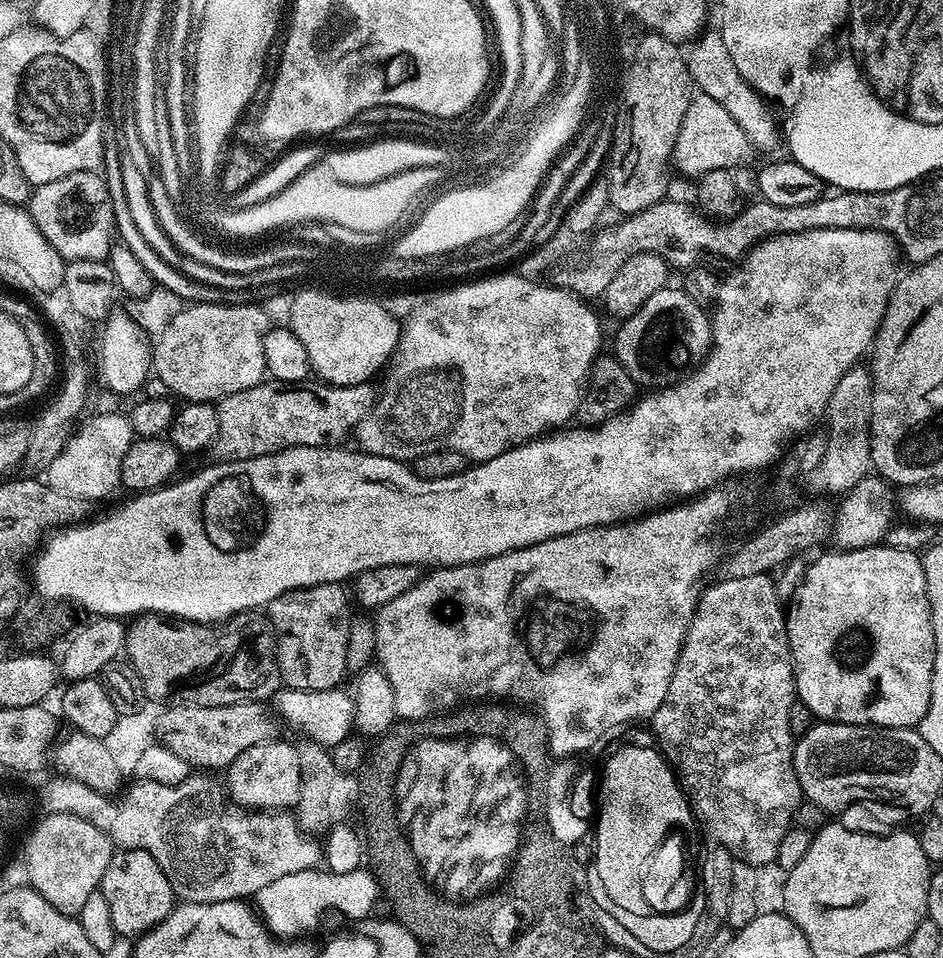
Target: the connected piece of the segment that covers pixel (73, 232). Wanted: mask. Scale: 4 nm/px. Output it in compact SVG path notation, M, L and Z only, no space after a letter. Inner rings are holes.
M95 171L75 172L54 182L35 185L26 207L34 218L34 226L42 230L42 238L54 246L65 262L107 261L114 240L114 221L110 194L104 185L103 175Z

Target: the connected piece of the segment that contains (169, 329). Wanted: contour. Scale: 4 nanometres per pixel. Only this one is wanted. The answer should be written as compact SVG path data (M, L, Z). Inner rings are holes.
M222 302L189 303L181 307L179 314L165 326L152 348L152 367L154 374L169 386L173 397L181 396L184 402L219 402L225 396L238 394L238 390L250 390L265 379L267 364L264 346L254 346L254 338L250 346L240 342L242 312L236 316L232 316L231 310L226 312L226 305Z

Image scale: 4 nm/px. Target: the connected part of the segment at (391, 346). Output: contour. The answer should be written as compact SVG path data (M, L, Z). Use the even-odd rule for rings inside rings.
M302 288L295 293L292 300L292 333L306 346L306 354L310 354L312 372L323 383L333 384L335 388L345 388L355 384L367 384L372 375L387 362L393 359L400 342L401 321L396 321L393 309L389 306L366 304L363 301L332 300L330 296L316 296L316 292L305 292Z

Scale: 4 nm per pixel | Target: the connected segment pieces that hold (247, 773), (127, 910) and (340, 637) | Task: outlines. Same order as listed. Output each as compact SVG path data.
M283 738L268 740L264 744L251 746L250 749L244 750L238 758L232 762L226 769L226 787L237 803L249 806L254 810L292 810L295 809L299 801L299 762L297 745L295 743L287 744Z
M126 848L117 851L106 866L98 890L106 898L106 906L110 906L110 922L114 922L114 930L120 938L143 936L163 923L174 907L170 882L166 882L166 874L158 870L158 862L154 862L146 850Z
M319 584L309 588L296 588L287 592L267 605L266 615L272 622L272 627L278 637L276 657L280 662L280 678L287 687L298 690L330 690L343 685L344 676L348 672L346 650L348 646L348 612L349 593L344 593L345 585Z

